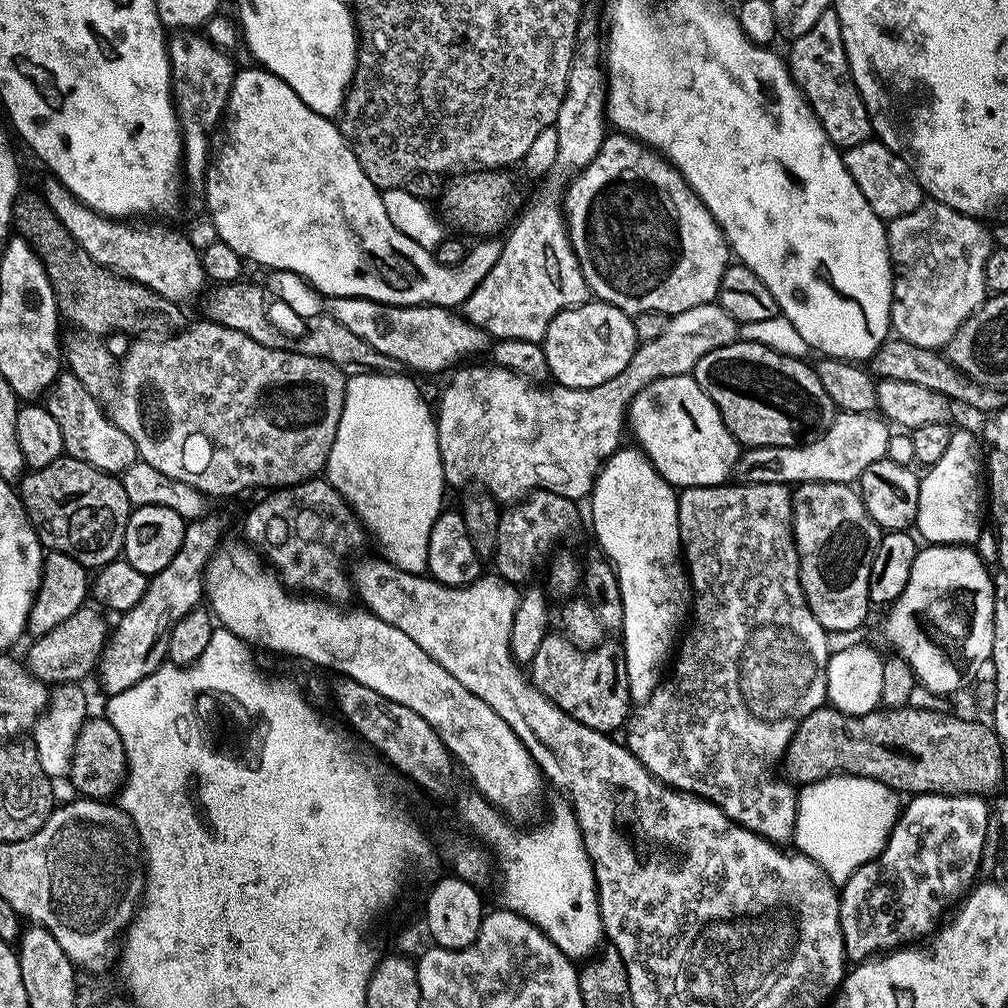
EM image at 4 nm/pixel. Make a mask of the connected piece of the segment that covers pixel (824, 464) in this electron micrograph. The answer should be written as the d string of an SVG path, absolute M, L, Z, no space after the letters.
M837 411L832 425L808 444L745 447L734 476L741 484L852 484L859 481L866 466L887 457L889 435L889 425L879 415Z

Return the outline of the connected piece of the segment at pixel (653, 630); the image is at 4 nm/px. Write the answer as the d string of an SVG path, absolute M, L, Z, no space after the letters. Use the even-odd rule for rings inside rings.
M631 447L617 448L616 453L599 468L592 484L590 501L592 500L592 532L600 543L599 551L612 563L618 586L622 590L622 647L626 658L626 676L630 678L633 705L639 706L647 702L650 694L654 694L666 675L670 657L689 623L694 593L682 559L677 489L660 477L655 466L648 461L646 453L641 452L639 447Z

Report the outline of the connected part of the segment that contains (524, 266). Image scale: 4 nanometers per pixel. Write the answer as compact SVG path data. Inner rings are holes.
M585 15L576 31L576 49L566 78L566 94L562 106L558 106L554 125L558 134L554 166L543 177L540 193L529 202L520 221L511 225L512 233L503 241L504 249L494 270L482 278L478 290L462 305L464 319L483 328L489 337L540 344L549 322L559 312L590 300L588 283L572 248L572 239L568 237L562 197L568 182L599 154L604 144L607 99L608 81L602 67L602 24Z

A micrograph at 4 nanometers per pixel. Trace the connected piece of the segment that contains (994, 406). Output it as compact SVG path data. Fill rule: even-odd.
M899 338L885 340L883 346L872 356L870 368L879 379L897 380L898 382L918 382L918 386L926 386L935 392L941 392L949 401L961 400L972 408L977 408L983 414L991 414L1005 407L1005 393L996 387L988 387L964 376L948 361L947 355L941 354L935 348L914 346Z

